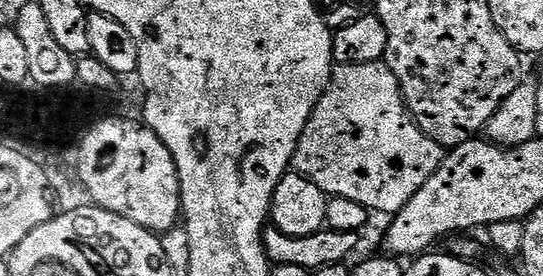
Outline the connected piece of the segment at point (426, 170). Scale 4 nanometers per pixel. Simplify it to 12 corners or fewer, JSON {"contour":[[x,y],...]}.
{"contour":[[385,62],[335,66],[292,167],[393,217],[432,177]]}

